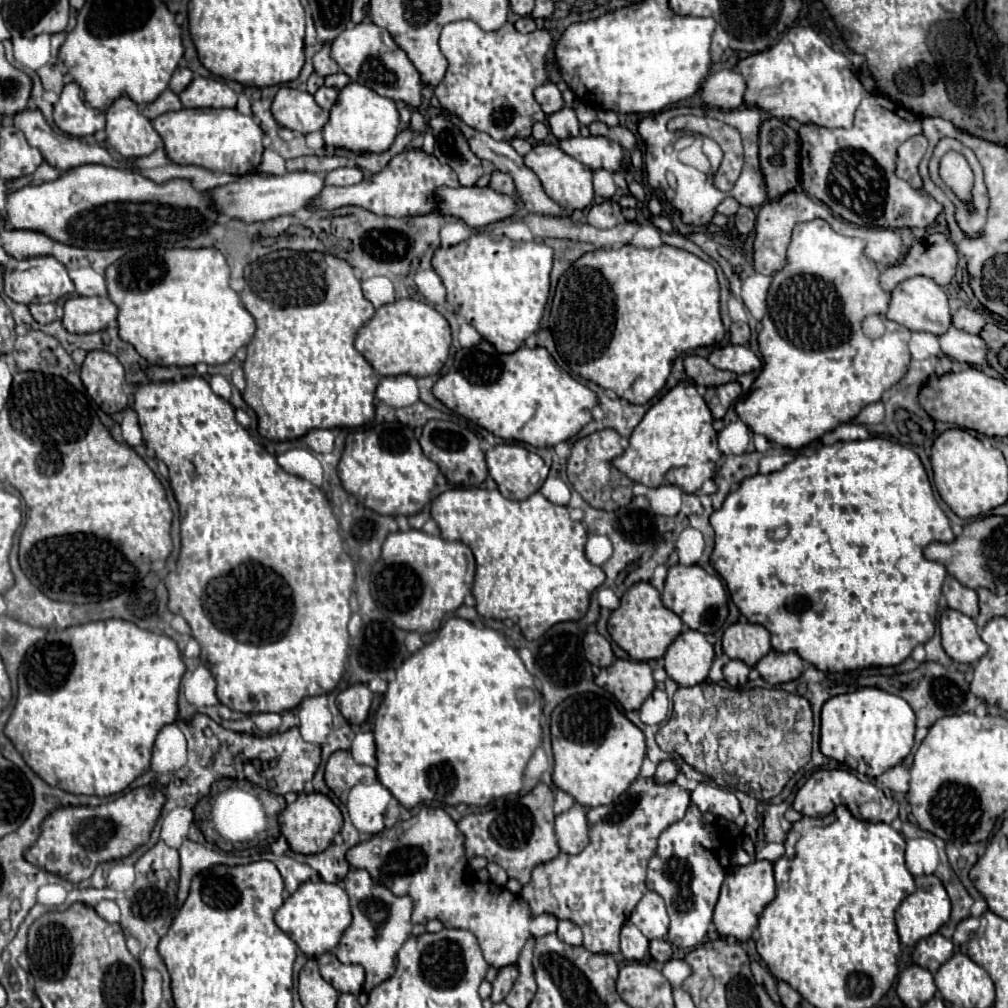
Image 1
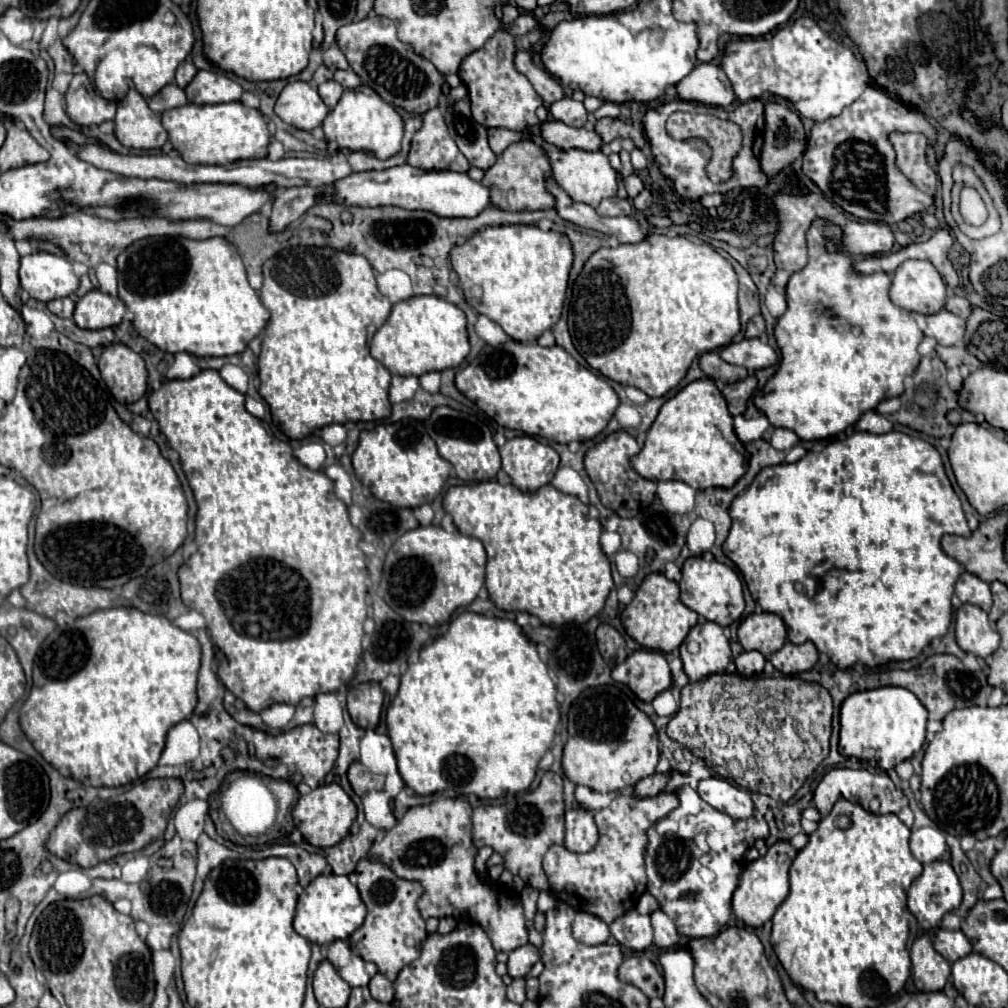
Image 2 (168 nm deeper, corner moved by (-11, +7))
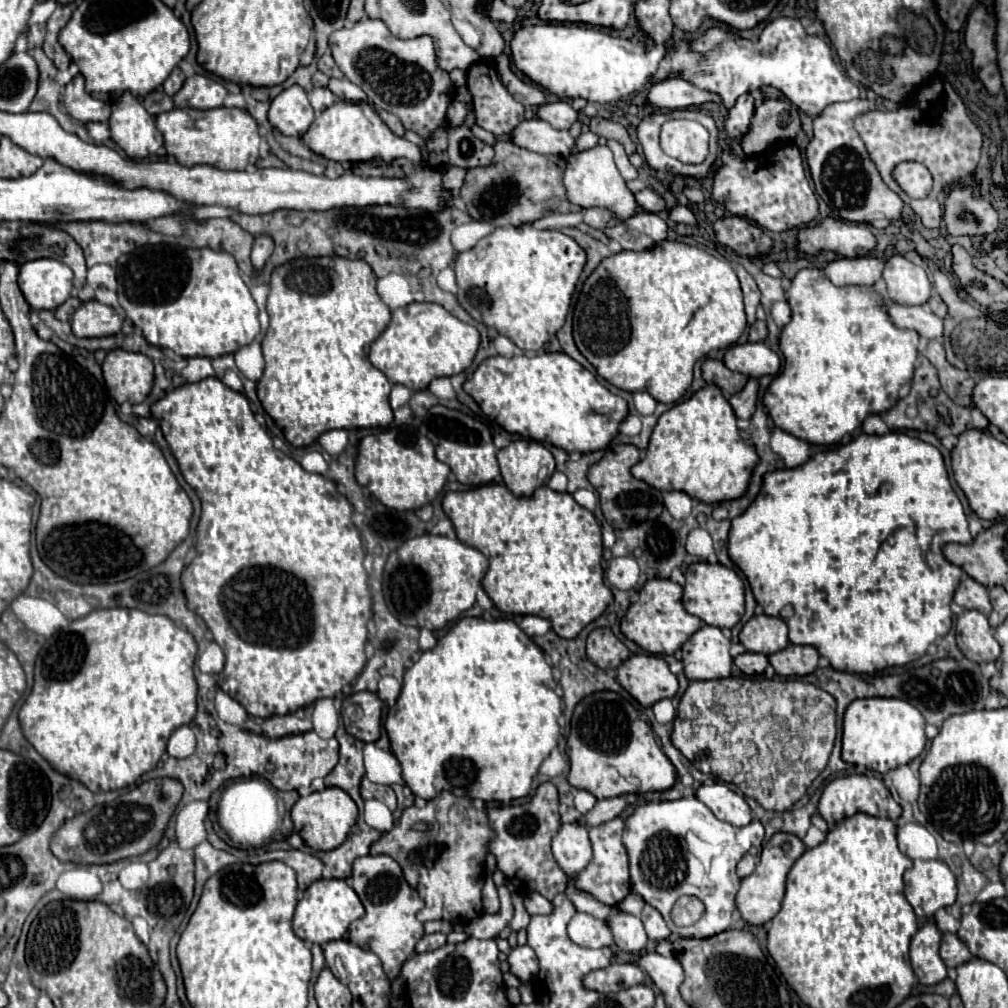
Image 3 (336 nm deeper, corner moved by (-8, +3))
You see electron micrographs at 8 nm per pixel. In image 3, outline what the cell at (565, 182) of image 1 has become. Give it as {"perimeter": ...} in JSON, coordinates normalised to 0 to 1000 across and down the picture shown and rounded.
{"perimeter":[[[591,145],[587,149],[579,149],[573,153],[567,153],[562,159],[562,169],[560,169],[560,187],[562,187],[562,196],[575,204],[575,206],[603,206],[609,210],[615,218],[625,216],[631,210],[631,198],[629,192],[621,187],[619,177],[615,175],[607,151],[603,145]]]}

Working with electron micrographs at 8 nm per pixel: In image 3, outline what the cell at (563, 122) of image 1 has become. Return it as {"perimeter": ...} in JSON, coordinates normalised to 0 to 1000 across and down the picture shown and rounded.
{"perimeter":[[[560,99],[550,103],[538,103],[534,107],[534,117],[546,121],[550,127],[565,127],[573,119],[573,111]]]}

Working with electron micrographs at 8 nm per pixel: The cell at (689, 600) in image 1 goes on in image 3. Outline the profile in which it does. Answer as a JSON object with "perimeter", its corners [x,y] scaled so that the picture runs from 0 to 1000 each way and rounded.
{"perimeter":[[[688,558],[681,563],[679,571],[681,571],[681,579],[679,579],[677,599],[683,609],[688,609],[696,617],[710,623],[726,623],[728,619],[734,617],[738,609],[738,577],[728,565],[716,560]]]}

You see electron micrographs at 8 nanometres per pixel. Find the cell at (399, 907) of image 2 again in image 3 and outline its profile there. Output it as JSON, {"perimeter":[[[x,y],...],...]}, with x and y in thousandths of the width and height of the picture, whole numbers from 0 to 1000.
{"perimeter":[[[359,849],[351,853],[349,861],[349,881],[359,893],[363,907],[347,917],[345,933],[371,944],[381,958],[383,970],[391,974],[397,966],[401,954],[411,946],[413,937],[421,929],[421,919],[413,913],[413,905],[421,899],[419,891],[411,881],[407,881],[399,869],[395,855],[387,849]]]}

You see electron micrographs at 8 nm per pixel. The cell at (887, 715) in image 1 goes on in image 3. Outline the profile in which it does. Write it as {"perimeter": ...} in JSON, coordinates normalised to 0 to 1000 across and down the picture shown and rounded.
{"perimeter":[[[855,692],[847,694],[835,716],[835,754],[855,758],[863,764],[879,768],[893,758],[905,756],[919,740],[917,710],[899,694],[891,692]]]}

